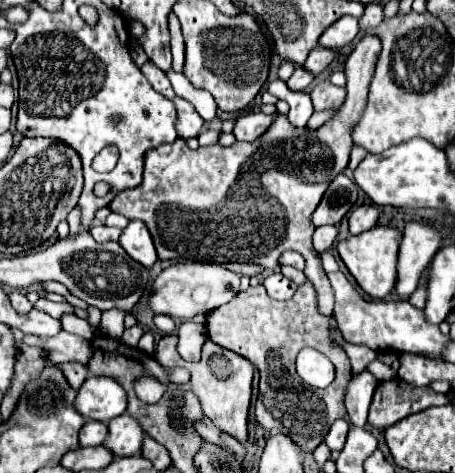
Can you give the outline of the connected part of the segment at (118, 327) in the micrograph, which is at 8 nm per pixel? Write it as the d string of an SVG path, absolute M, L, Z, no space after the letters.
M111 309L111 311L105 311L103 317L101 317L101 323L99 323L99 331L105 335L105 337L121 337L123 335L123 317L125 317L125 311L119 311L119 309Z

